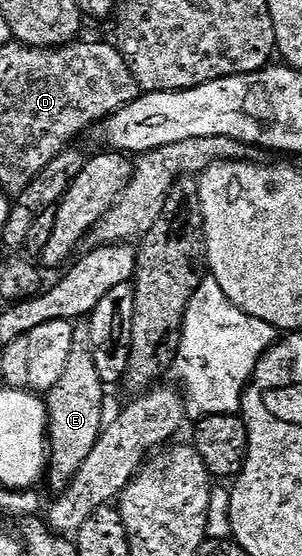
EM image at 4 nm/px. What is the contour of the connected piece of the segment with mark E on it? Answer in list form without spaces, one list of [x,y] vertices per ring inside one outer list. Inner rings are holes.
[[[84,321],[77,322],[72,328],[70,341],[70,358],[66,361],[66,370],[62,373],[58,385],[51,387],[46,393],[48,408],[48,465],[46,468],[46,483],[53,487],[56,493],[61,493],[74,481],[76,475],[81,474],[83,462],[90,456],[95,442],[106,423],[104,417],[104,392],[106,386],[98,375],[98,368],[94,361],[94,349],[91,343],[91,329]]]

